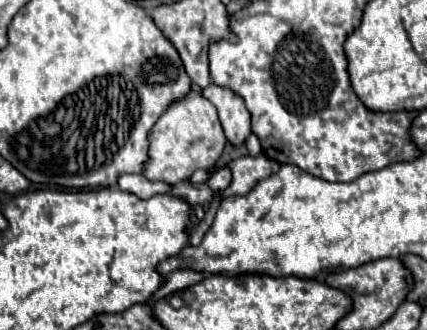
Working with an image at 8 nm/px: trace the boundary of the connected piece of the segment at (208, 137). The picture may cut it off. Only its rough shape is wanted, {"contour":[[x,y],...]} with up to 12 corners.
{"contour":[[190,89],[154,123],[142,175],[170,185],[218,163],[216,107]]}

